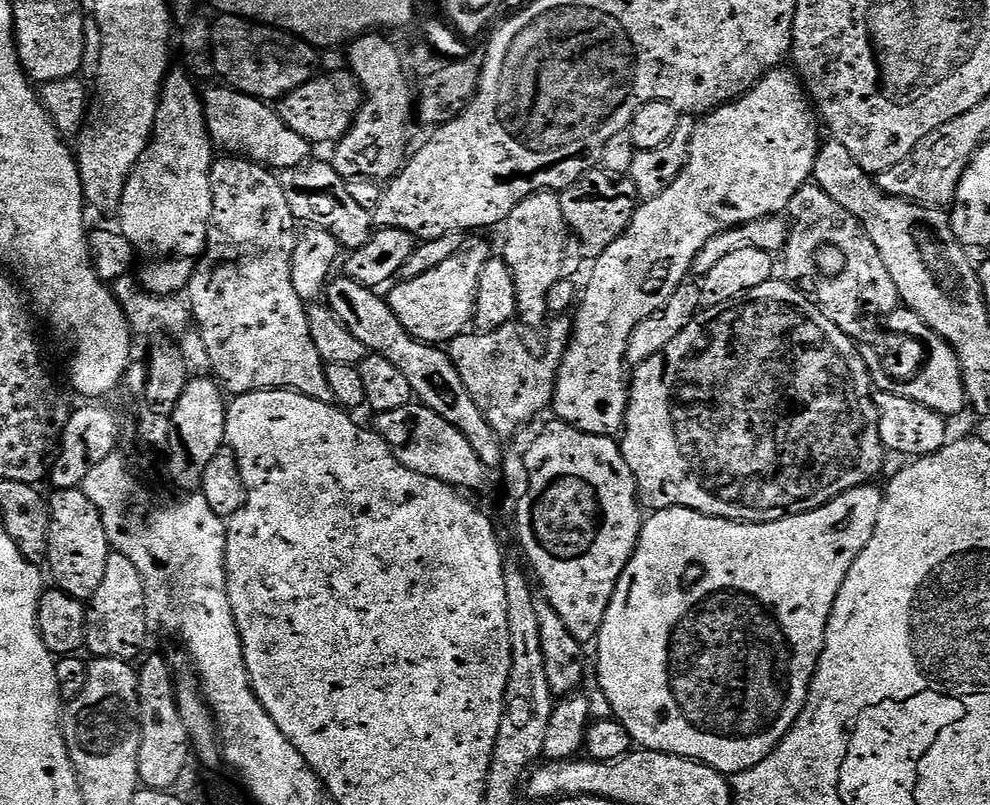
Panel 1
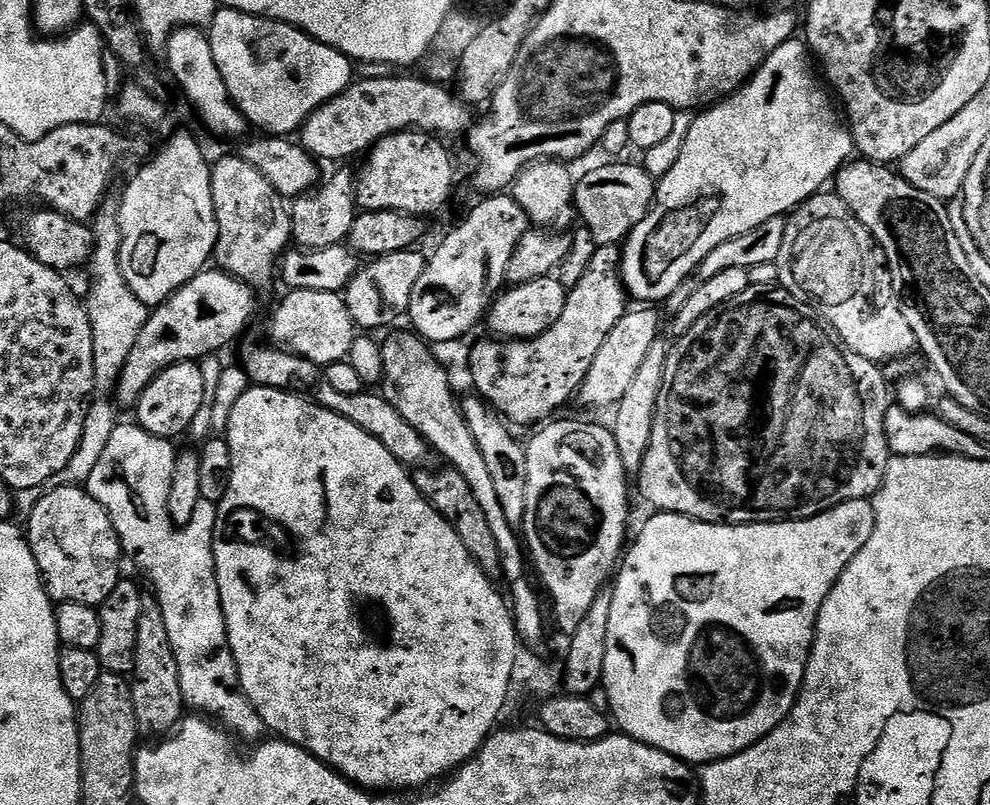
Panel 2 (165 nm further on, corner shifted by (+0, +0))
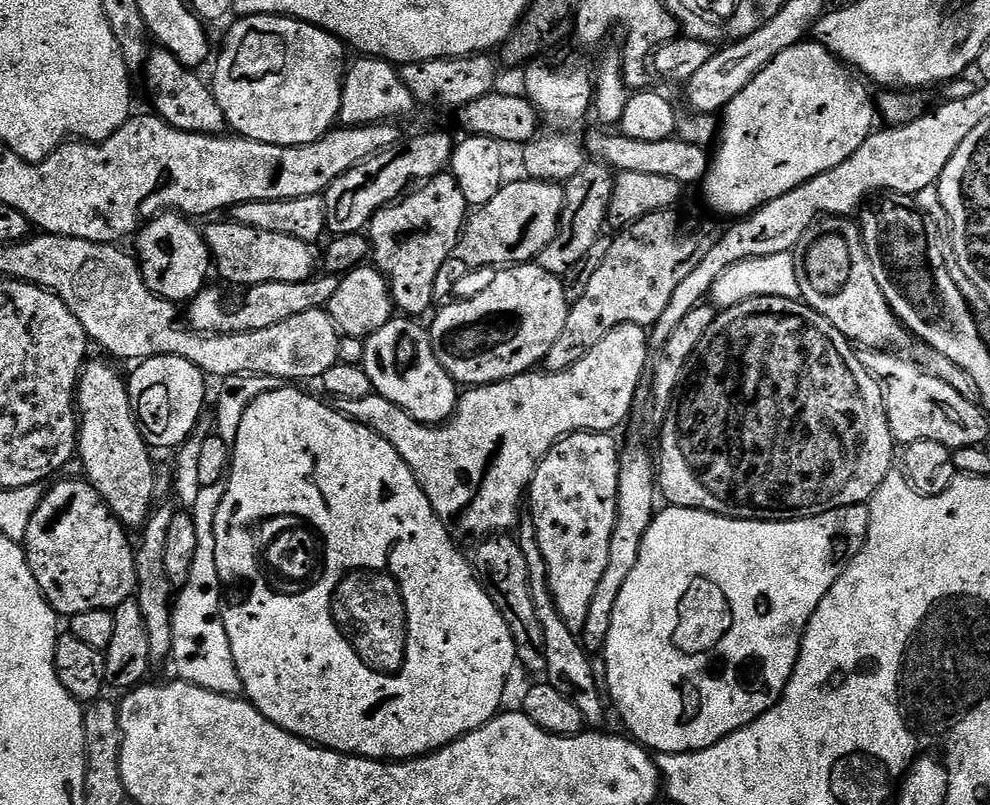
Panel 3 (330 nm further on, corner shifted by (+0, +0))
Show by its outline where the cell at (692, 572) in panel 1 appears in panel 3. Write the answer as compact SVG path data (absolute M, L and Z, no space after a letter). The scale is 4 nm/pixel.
M855 504L854 506L846 506L845 508L835 508L826 514L818 514L805 520L732 520L729 516L719 516L713 512L703 512L702 510L694 510L693 508L674 508L668 506L665 509L665 512L664 509L660 510L653 516L650 522L650 530L646 530L646 538L642 538L642 550L638 554L638 562L634 565L630 578L626 578L626 586L622 586L622 594L618 594L618 602L614 602L614 618L610 622L610 634L606 638L602 649L602 659L606 662L606 670L602 675L607 695L610 697L610 700L610 695L612 695L612 700L616 703L616 712L620 715L621 722L628 727L626 729L627 735L635 740L637 744L644 745L645 748L656 754L666 752L707 752L716 744L720 744L722 738L734 734L738 730L742 730L748 724L753 724L759 716L766 714L766 710L770 710L779 702L781 694L786 690L786 686L794 674L794 666L798 662L800 644L804 640L806 626L810 622L814 610L818 610L822 598L826 598L830 586L834 586L834 582L838 582L838 578L844 573L846 566L862 550L862 546L868 537L870 514L868 513L867 504Z

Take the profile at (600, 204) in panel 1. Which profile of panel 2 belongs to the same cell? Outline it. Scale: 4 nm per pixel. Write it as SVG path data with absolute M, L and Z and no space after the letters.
M604 162L601 168L588 172L576 180L574 197L575 215L580 215L579 223L593 234L596 245L615 244L627 240L628 235L652 211L656 198L657 181L639 163Z

